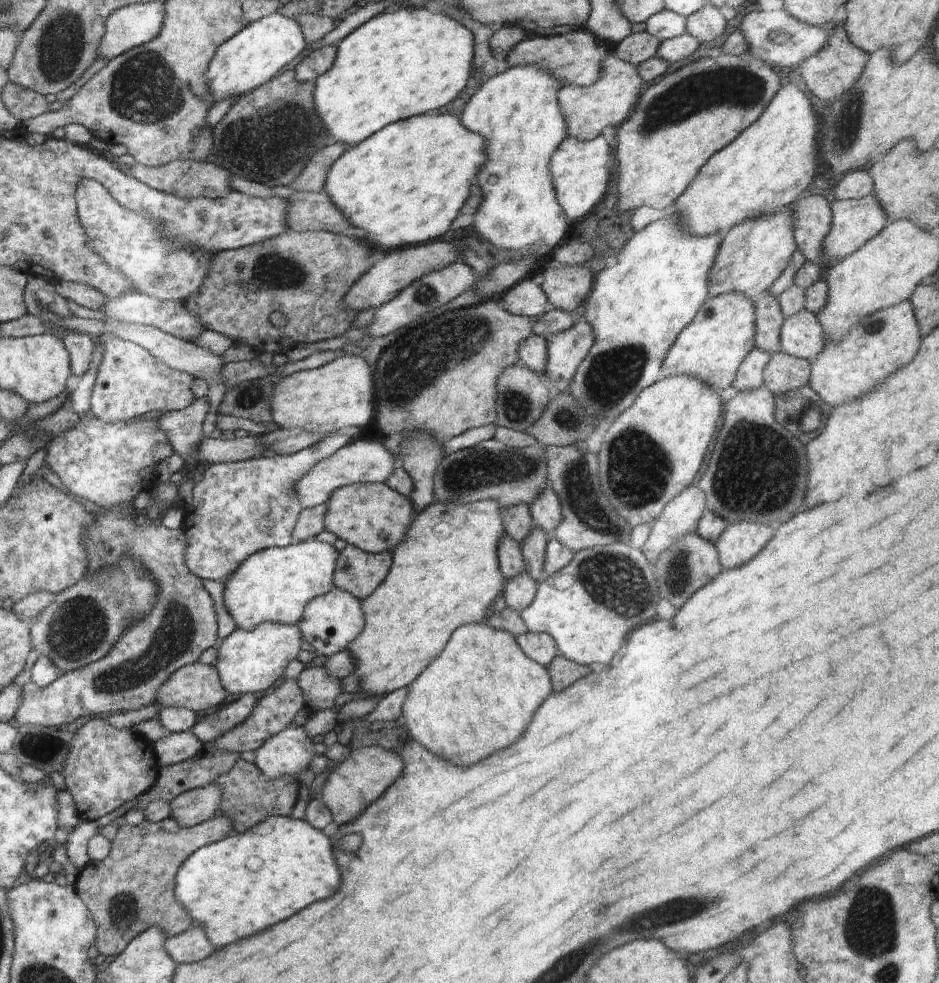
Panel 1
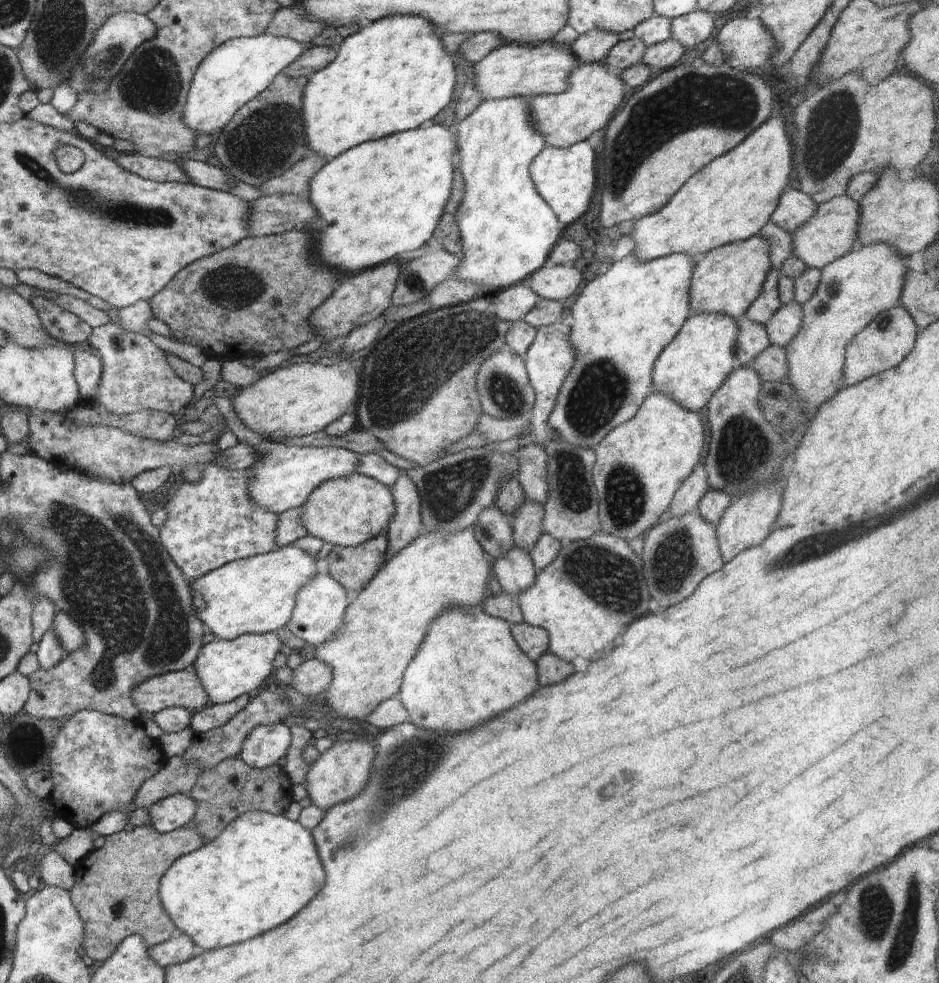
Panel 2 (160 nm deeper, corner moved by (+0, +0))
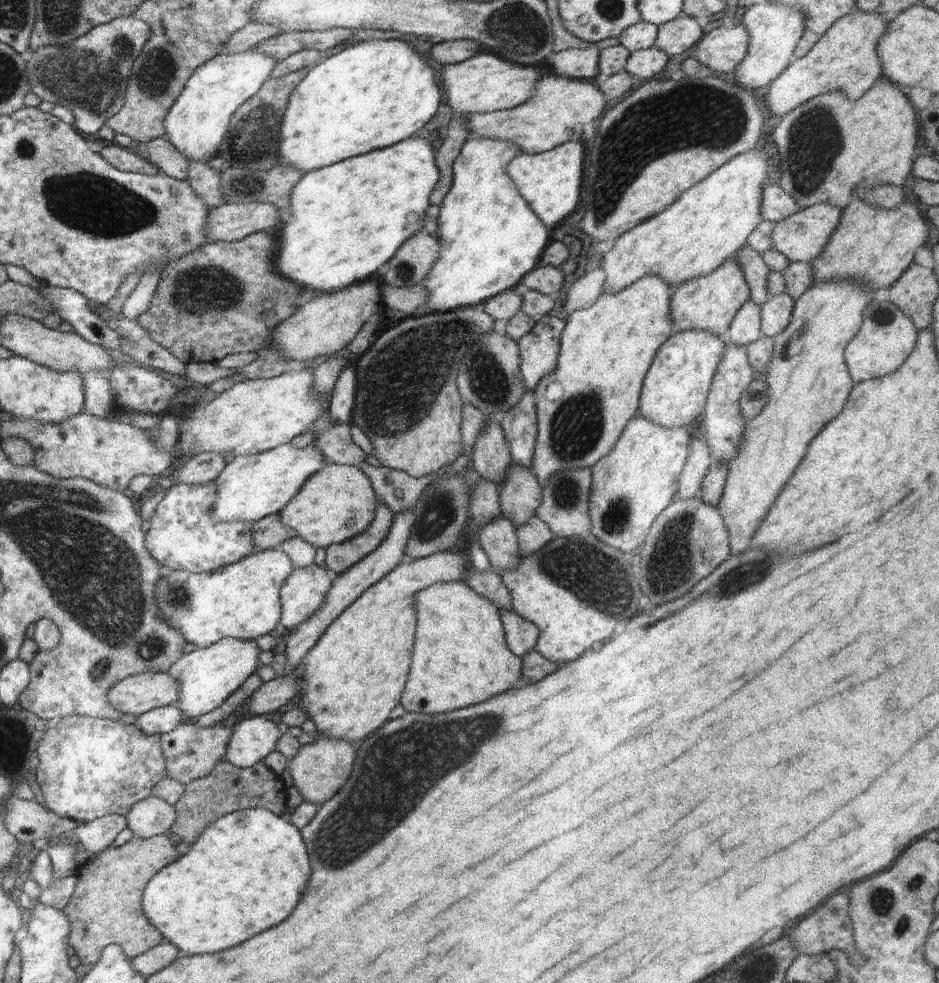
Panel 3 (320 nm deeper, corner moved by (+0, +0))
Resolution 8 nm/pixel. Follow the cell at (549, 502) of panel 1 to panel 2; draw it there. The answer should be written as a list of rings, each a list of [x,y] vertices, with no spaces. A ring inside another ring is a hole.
[[[526,443],[514,454],[517,455],[517,481],[520,483],[526,499],[544,504],[548,494],[547,452],[545,444]]]

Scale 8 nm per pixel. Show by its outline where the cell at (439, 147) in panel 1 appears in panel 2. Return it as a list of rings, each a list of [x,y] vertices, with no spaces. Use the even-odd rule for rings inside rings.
[[[431,122],[411,131],[391,134],[377,141],[366,141],[358,146],[349,148],[336,158],[326,162],[317,173],[311,176],[309,182],[308,200],[315,207],[317,216],[320,217],[320,222],[324,222],[324,226],[318,228],[318,232],[316,232],[316,236],[313,238],[314,252],[316,252],[318,260],[324,262],[324,266],[328,266],[328,268],[334,270],[336,274],[342,277],[344,275],[351,275],[352,273],[359,273],[366,268],[371,269],[377,267],[378,265],[392,261],[394,256],[398,256],[400,252],[412,252],[412,250],[420,248],[422,244],[426,244],[426,241],[432,236],[434,229],[438,226],[440,217],[445,212],[446,201],[450,198],[453,181],[452,160],[456,156],[458,156],[457,136],[454,136],[450,128]]]

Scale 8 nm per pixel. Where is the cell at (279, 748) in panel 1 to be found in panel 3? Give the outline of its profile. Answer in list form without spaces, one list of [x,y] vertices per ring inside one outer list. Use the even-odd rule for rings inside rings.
[[[262,715],[240,718],[233,722],[233,725],[223,758],[239,768],[251,767],[264,760],[270,752],[275,750],[276,741],[281,735],[277,724],[262,717]]]

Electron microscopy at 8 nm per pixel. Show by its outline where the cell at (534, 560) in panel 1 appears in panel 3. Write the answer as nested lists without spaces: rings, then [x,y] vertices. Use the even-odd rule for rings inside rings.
[[[510,463],[506,469],[501,483],[497,486],[499,494],[499,503],[502,513],[504,513],[514,528],[520,525],[524,526],[535,514],[536,508],[540,506],[543,497],[542,486],[533,475],[530,467],[520,463]]]

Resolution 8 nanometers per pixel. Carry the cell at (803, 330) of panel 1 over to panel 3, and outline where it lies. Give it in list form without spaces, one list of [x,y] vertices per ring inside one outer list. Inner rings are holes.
[[[786,292],[770,297],[761,306],[761,334],[773,339],[787,327],[795,300]]]

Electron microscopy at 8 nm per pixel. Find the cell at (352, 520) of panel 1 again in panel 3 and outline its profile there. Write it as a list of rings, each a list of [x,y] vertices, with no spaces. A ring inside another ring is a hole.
[[[329,461],[305,480],[300,492],[278,512],[281,523],[292,528],[314,548],[340,544],[365,531],[378,504],[370,479],[358,467]]]

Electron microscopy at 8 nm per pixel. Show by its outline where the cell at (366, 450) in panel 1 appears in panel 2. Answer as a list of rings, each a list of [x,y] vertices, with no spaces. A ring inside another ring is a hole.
[[[222,397],[211,399],[214,400],[220,414],[224,417],[227,429],[236,435],[238,442],[248,445],[259,455],[250,468],[251,477],[247,482],[251,500],[255,502],[255,506],[258,508],[263,508],[265,511],[277,515],[290,509],[301,508],[307,502],[307,496],[311,495],[311,492],[322,483],[338,477],[343,478],[343,476],[348,476],[356,471],[359,457],[353,451],[335,446],[320,448],[288,446],[288,444],[262,438],[237,419],[230,399]]]

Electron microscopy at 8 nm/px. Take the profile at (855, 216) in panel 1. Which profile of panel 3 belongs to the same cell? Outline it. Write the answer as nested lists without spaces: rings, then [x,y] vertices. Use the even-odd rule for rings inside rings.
[[[826,203],[815,204],[796,211],[793,215],[776,223],[771,234],[773,248],[781,252],[792,263],[800,261],[811,264],[827,246],[830,235],[839,223],[841,212],[842,209]]]

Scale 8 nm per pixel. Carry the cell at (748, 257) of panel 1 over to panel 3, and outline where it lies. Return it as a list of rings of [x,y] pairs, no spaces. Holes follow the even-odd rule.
[[[735,258],[726,259],[714,272],[705,277],[686,281],[680,285],[670,297],[669,315],[673,324],[673,332],[708,331],[715,337],[722,336],[730,328],[733,316],[736,316],[741,304],[750,299],[751,292]]]

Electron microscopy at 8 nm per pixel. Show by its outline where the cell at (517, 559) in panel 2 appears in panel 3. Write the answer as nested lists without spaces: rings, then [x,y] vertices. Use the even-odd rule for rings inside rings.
[[[502,510],[497,517],[481,526],[478,535],[492,570],[500,576],[502,571],[513,569],[519,563],[521,558],[516,531]]]

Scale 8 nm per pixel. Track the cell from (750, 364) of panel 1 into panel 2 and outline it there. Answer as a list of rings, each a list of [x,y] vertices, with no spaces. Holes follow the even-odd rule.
[[[744,316],[737,321],[739,335],[735,352],[735,368],[750,366],[753,358],[758,356],[771,344],[767,330],[763,324],[750,320]]]

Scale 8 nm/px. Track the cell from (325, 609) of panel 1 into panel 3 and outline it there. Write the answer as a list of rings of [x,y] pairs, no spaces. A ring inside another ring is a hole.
[[[311,563],[292,569],[279,590],[280,624],[294,630],[303,623],[324,602],[332,581],[333,575],[326,566]]]

